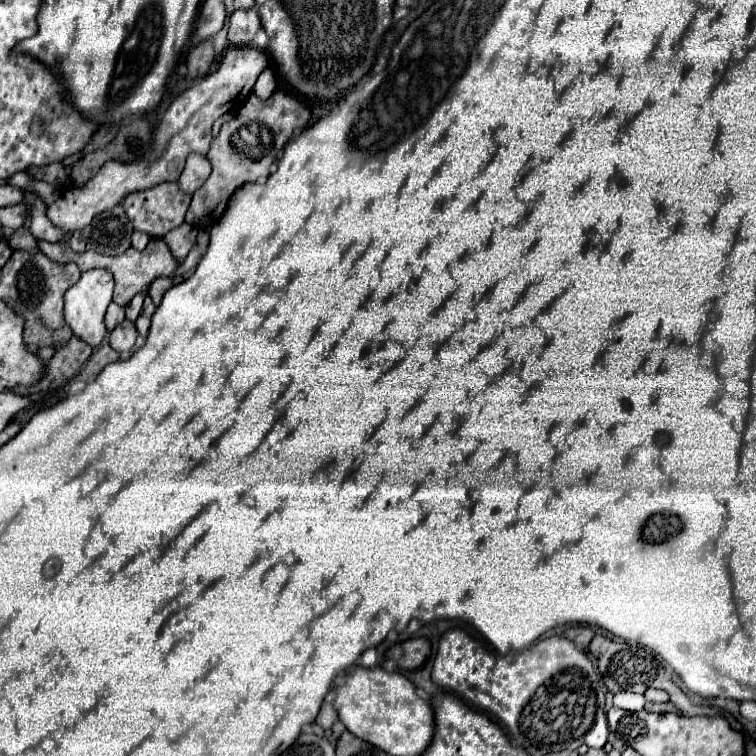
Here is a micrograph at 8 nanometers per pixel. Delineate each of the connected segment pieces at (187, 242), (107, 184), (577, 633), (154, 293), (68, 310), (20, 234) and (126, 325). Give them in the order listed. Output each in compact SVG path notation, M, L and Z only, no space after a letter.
M182 223L180 227L168 231L164 237L162 237L168 245L170 245L170 251L172 255L178 259L178 261L184 261L188 251L194 247L196 243L196 227L188 225L188 223Z
M230 45L224 51L216 71L204 75L202 79L196 79L192 83L192 87L188 87L184 93L180 93L170 103L170 107L166 109L162 119L152 129L150 153L146 153L140 161L130 161L130 163L108 161L108 163L104 163L100 173L96 173L96 177L92 177L84 187L68 189L48 207L46 213L48 213L50 221L56 227L72 233L72 231L78 231L78 229L84 229L86 225L90 225L90 221L96 213L112 209L116 203L124 201L124 197L132 191L148 189L148 187L154 187L154 185L160 185L166 181L178 181L188 153L192 153L192 151L206 153L208 151L208 147L212 143L212 123L220 115L224 115L228 109L232 109L238 99L242 103L250 95L250 91L256 83L256 77L260 75L260 71L264 71L268 67L268 59L270 59L268 53L262 49L256 49L254 45L244 45L244 47Z
M570 627L570 629L566 629L564 635L566 635L570 641L574 641L576 647L586 649L588 643L592 641L592 637L594 637L594 631L592 631L590 627Z
M160 277L160 279L156 279L152 285L150 285L150 291L148 291L148 295L152 297L152 301L154 301L154 305L160 305L160 301L162 301L162 295L170 289L174 285L174 279L172 277Z
M92 269L84 271L80 281L74 283L66 295L64 295L64 319L70 325L72 333L80 337L84 343L98 347L104 337L106 337L106 327L104 327L104 313L106 307L112 301L112 291L114 291L114 277L106 269Z
M16 229L12 235L10 235L10 247L12 249L32 249L32 247L38 247L36 245L36 239L32 237L32 233L28 229Z
M124 321L110 333L110 347L118 353L120 351L132 351L136 337L138 337L138 331L136 331L134 323Z

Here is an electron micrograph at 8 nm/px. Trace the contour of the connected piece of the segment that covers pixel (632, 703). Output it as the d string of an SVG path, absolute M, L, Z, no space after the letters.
M616 693L614 695L614 707L624 709L624 711L640 711L644 709L644 695L636 695L636 693Z

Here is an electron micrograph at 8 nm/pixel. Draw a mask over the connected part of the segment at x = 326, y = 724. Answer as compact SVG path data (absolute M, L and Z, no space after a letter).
M322 703L322 709L316 717L316 723L322 727L322 729L330 729L332 723L338 721L338 713L334 711L334 707L330 703Z

